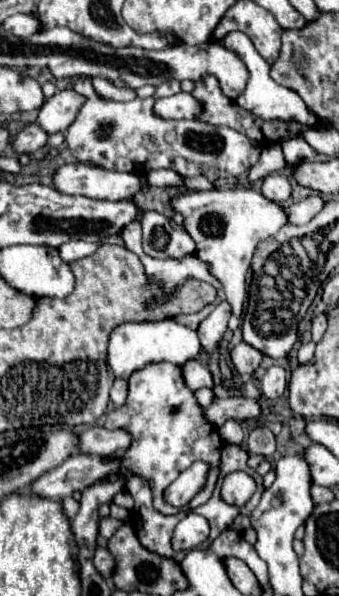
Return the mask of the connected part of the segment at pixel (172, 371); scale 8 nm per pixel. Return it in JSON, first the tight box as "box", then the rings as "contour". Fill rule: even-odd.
{"box":[106,364,222,516],"contour":[[[150,364],[150,366],[146,366],[146,368],[142,368],[142,370],[138,370],[138,372],[134,372],[132,376],[130,376],[130,380],[128,380],[128,400],[126,400],[126,404],[124,406],[120,406],[120,408],[116,408],[114,412],[110,412],[108,416],[106,416],[106,428],[130,428],[130,432],[134,432],[134,444],[124,452],[124,456],[122,456],[122,472],[124,470],[130,470],[130,472],[134,472],[134,474],[140,474],[140,476],[146,476],[146,480],[150,482],[150,486],[152,486],[152,494],[154,494],[154,505],[155,510],[160,512],[160,514],[166,514],[166,516],[172,516],[172,514],[178,514],[178,512],[182,512],[182,510],[194,510],[196,506],[202,506],[202,504],[206,504],[208,500],[210,500],[210,496],[212,496],[212,492],[214,492],[214,486],[216,486],[216,480],[218,480],[218,474],[220,474],[220,450],[222,450],[222,440],[220,440],[220,436],[218,436],[218,428],[214,428],[212,424],[206,424],[206,418],[202,416],[202,408],[198,406],[198,402],[194,400],[194,392],[190,390],[190,388],[186,388],[186,384],[184,384],[184,378],[182,378],[182,372],[180,372],[180,368],[178,366],[174,366],[174,364]],[[196,460],[202,460],[202,462],[206,462],[208,466],[210,466],[210,474],[208,474],[208,482],[206,482],[206,490],[202,490],[198,496],[194,496],[194,500],[186,506],[186,508],[182,508],[182,510],[178,510],[178,508],[174,508],[174,506],[170,506],[170,504],[166,504],[164,502],[164,498],[162,498],[162,492],[164,492],[164,488],[172,482],[172,480],[176,480],[178,478],[178,474],[182,472],[182,470],[186,470],[192,462],[196,462]]]}

